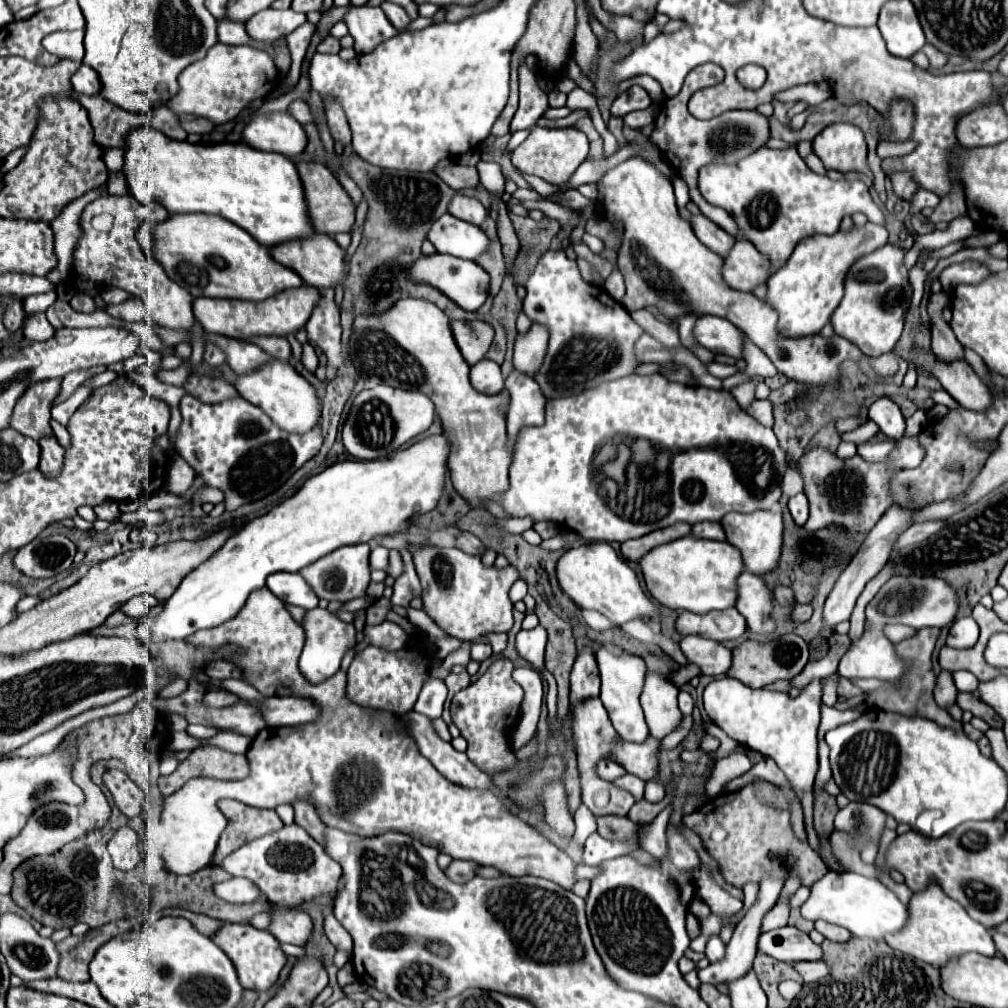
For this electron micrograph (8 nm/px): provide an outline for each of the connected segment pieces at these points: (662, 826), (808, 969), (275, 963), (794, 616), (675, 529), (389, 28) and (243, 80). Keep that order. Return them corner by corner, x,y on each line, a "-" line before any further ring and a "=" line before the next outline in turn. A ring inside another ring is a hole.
668,805
651,823
643,826
641,848
659,859
667,853
666,828
671,811
672,807
=
797,961
797,963
793,963
793,969
799,975
803,975
803,979
807,983
817,981
829,973
829,967
823,961
=
223,923
219,933
215,933
211,939
219,943
219,947
223,947
229,959
233,959
239,975
239,983
245,989
255,989
255,991
269,989
277,981
279,971
285,965
285,953
279,949
279,941
275,941
271,933
255,929
247,923
=
795,605
793,609
791,609
791,621
797,621
797,623
801,623
801,621
809,621
809,617
811,617
811,613
813,613
813,607
811,605
=
673,523
667,529
659,529
659,531
651,531
639,539
629,539
621,543
621,555
627,561
639,561
645,553
649,553
653,547
675,541
679,537
685,537
691,533
691,525
689,523
=
349,5
343,21
349,27
351,37
355,39
357,53
373,51
379,43
383,43
383,39
397,35
397,29
387,21
385,13
379,7
=
217,43
215,47
209,49
209,53
201,59
201,61
195,61
191,63
187,69
183,69
183,73
179,75
179,95
175,95
169,103
169,109
175,111
177,115
183,115
183,113
191,113
191,115
197,115
197,117
207,117
211,119
213,123
221,125
221,123
227,123
231,121
233,117
237,117
249,101
257,99
257,97
267,97
273,89
277,89
279,85
279,73
273,65
273,59
269,57
269,53
265,51
259,51
251,45
225,45
225,43

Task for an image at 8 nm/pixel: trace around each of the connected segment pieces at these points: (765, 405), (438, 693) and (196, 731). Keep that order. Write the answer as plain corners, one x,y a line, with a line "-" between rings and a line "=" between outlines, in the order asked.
753,401
747,409
751,417
755,417
761,425
773,427
773,405
769,401
=
428,677
421,689
413,710
421,715
427,715
429,719
437,719
443,713
443,703
447,697
447,687
443,681
=
187,725
187,733
193,735
193,737
199,737
199,739
209,739
217,733
217,729
203,727
203,725

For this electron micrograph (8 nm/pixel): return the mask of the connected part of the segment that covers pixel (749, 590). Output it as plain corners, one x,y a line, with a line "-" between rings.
743,571
739,575
739,599
735,603
735,609
747,619
749,629
755,633
771,633
773,631
773,621
771,621
771,611
773,611
773,591
769,585
755,573

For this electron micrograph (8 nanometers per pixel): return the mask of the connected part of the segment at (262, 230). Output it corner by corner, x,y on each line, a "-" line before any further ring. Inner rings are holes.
139,127
127,133
125,145
125,163
123,175
127,179
129,193
137,197
137,191
143,189
149,195
155,195
157,203
161,203
169,213
213,213
219,215
241,229
245,229
257,243
265,247
273,247
283,241
307,237
313,231
307,205
303,195
303,185
297,175
295,163
279,153
265,153
249,147
247,143
217,143
217,145
201,145
189,141
175,141
153,127

